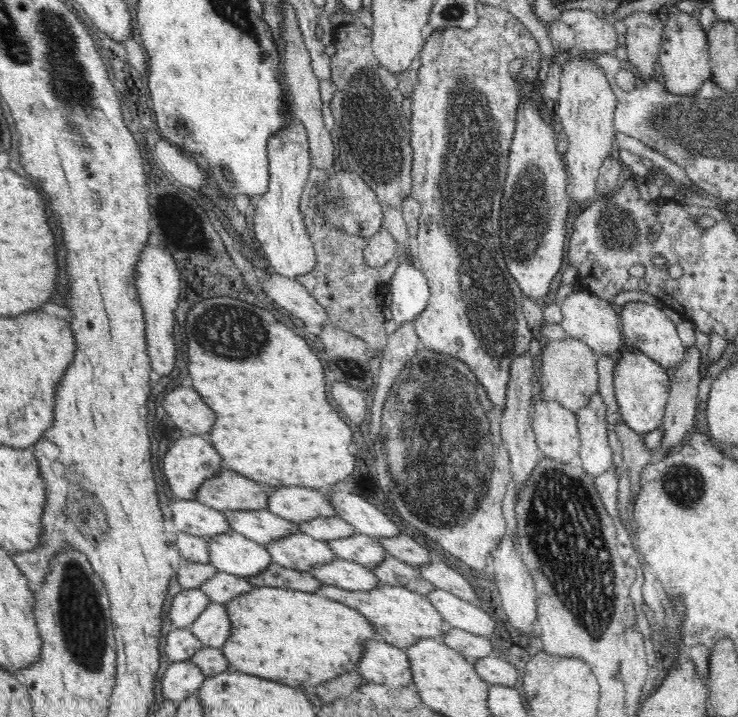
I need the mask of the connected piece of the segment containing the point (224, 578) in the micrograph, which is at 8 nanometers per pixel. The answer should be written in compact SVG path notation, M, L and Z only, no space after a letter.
M222 571L214 573L199 586L212 602L221 605L226 604L231 598L250 592L253 588L246 578Z

